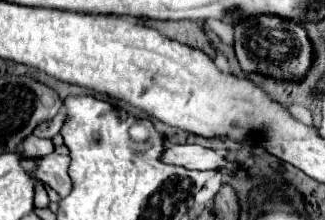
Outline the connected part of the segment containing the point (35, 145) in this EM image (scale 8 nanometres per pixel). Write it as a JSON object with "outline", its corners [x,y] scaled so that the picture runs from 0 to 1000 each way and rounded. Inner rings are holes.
{"outline":[[[89,614],[89,623],[71,641],[71,695],[77,695],[71,759],[102,768],[102,759],[108,759],[108,723],[163,695],[163,677],[169,677],[169,668],[163,668],[163,641],[157,641],[157,632],[120,632],[120,623],[108,623],[108,614]]]}

